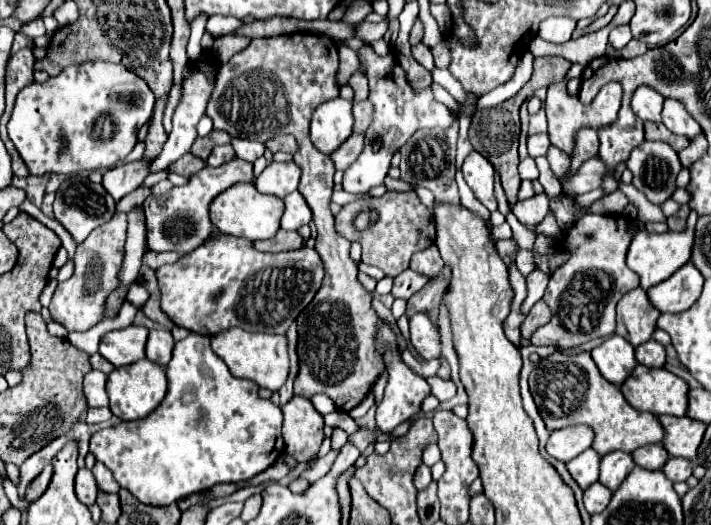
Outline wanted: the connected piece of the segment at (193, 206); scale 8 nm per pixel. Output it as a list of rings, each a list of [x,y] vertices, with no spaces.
[[[236,157],[230,163],[224,163],[216,169],[204,167],[202,171],[192,175],[184,187],[174,187],[166,195],[150,195],[144,201],[144,213],[148,225],[148,249],[194,251],[196,247],[200,247],[214,231],[214,225],[208,215],[212,199],[222,191],[226,191],[228,187],[232,187],[234,183],[244,183],[244,181],[252,181],[252,163]]]

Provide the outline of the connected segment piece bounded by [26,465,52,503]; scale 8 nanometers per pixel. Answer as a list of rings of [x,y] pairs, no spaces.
[[[52,465],[44,467],[44,471],[28,485],[28,489],[26,489],[26,501],[32,503],[32,501],[40,499],[40,495],[44,495],[44,491],[48,489],[50,479],[52,479]]]

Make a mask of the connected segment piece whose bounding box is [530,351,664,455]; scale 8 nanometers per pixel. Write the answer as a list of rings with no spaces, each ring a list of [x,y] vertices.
[[[554,351],[548,357],[540,359],[530,373],[530,393],[550,431],[580,423],[590,425],[594,429],[592,449],[598,455],[606,455],[616,449],[632,453],[640,445],[660,443],[664,435],[658,419],[652,413],[640,413],[630,407],[620,389],[600,375],[590,353],[586,351],[578,355]]]

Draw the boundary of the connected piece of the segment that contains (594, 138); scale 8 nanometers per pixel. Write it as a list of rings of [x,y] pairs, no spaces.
[[[582,129],[576,137],[576,149],[574,149],[574,155],[572,155],[572,165],[568,169],[568,173],[560,179],[568,179],[572,173],[578,171],[578,167],[586,161],[586,159],[592,159],[594,155],[598,155],[598,135],[596,131],[590,131],[590,129]]]

